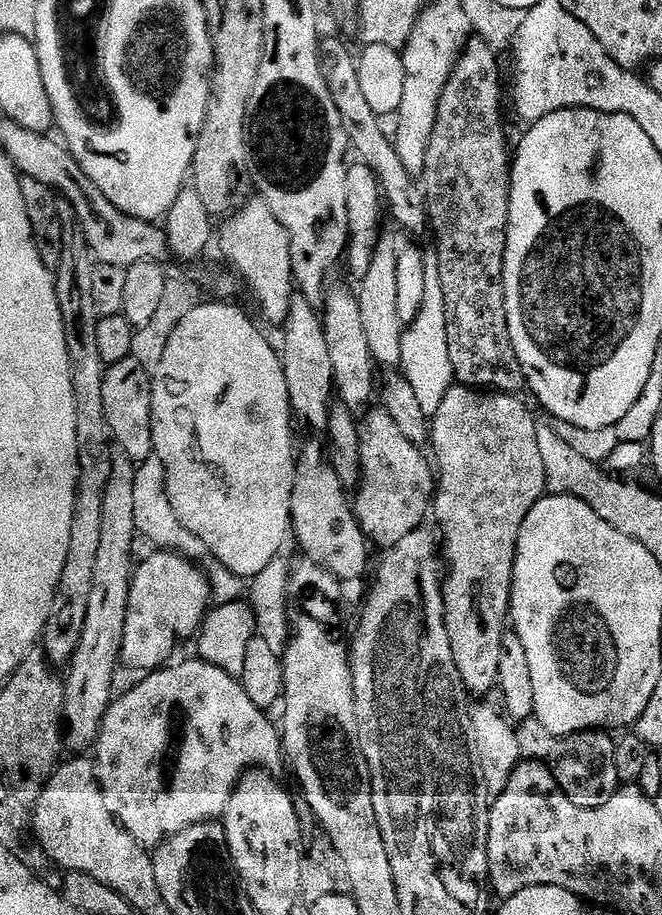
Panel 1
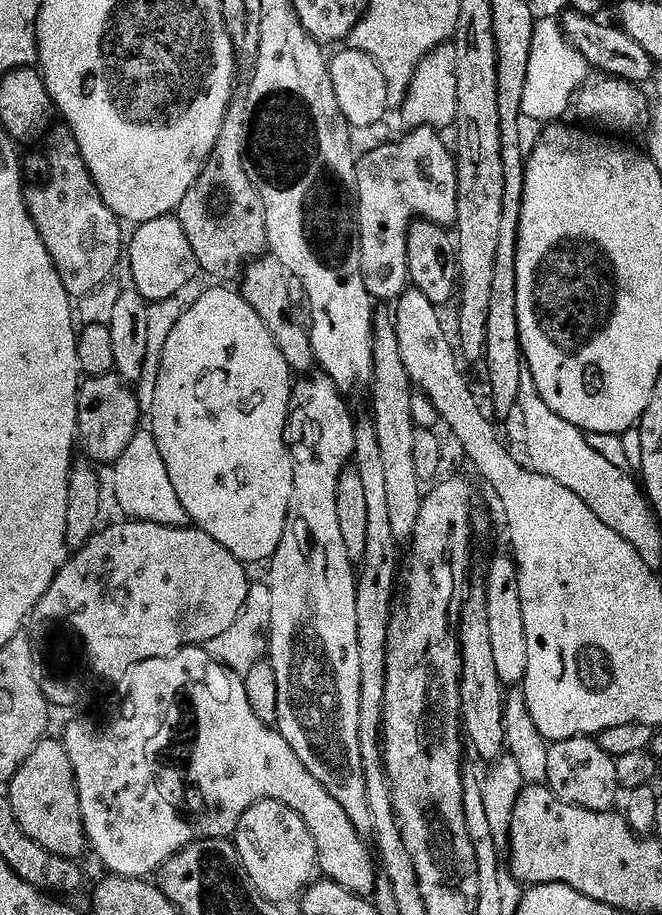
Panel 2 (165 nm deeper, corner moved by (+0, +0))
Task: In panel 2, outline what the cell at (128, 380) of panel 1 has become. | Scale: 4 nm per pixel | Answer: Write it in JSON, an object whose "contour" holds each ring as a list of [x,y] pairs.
{"contour":[[[94,376],[85,379],[78,398],[78,440],[93,465],[115,465],[126,454],[126,446],[141,431],[142,413],[135,391],[119,376]]]}

